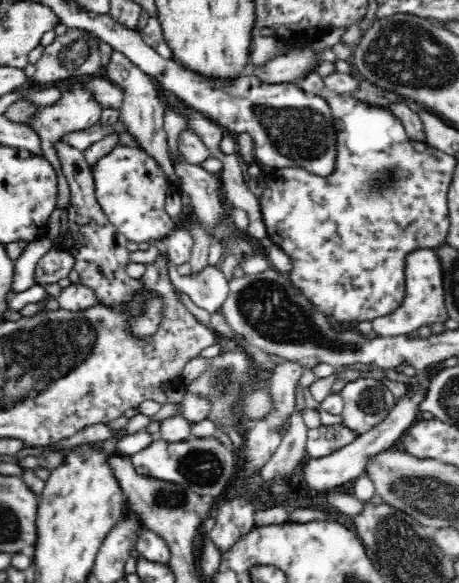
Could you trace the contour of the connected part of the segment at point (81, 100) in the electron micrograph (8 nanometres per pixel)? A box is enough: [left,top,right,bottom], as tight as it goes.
[29,87,104,211]

